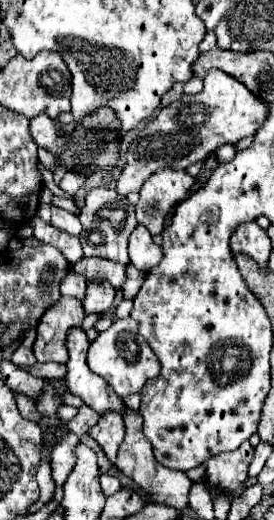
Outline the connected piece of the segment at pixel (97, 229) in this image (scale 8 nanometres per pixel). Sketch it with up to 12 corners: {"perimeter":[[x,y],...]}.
{"perimeter":[[94,188],[80,210],[84,256],[128,260],[134,206]]}

